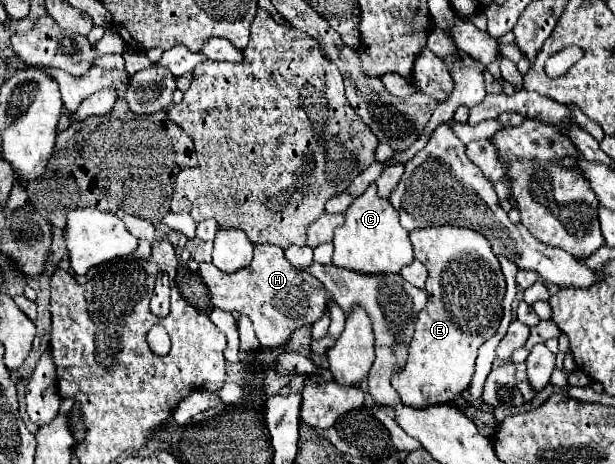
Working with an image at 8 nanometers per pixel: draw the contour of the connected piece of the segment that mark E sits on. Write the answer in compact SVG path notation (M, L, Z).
M428 227L410 231L410 243L414 247L414 257L428 269L426 293L428 305L418 313L416 331L408 347L408 359L402 369L392 375L392 387L400 395L406 407L432 407L452 401L460 395L472 381L474 361L478 349L484 341L496 335L502 319L502 299L504 299L504 275L500 271L500 261L494 257L486 237L466 227Z

